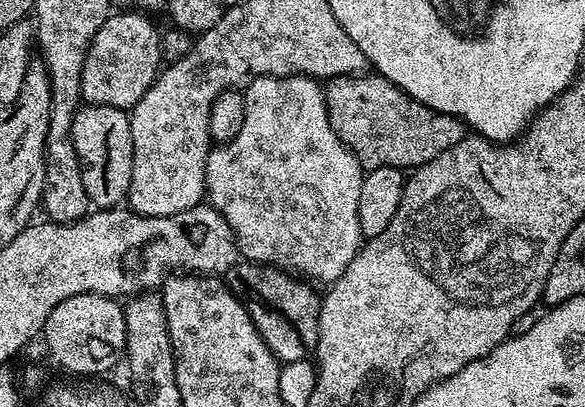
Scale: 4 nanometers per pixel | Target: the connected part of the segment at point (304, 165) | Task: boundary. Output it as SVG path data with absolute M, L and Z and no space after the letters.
M259 76L243 92L245 122L237 138L212 147L205 166L206 203L229 222L244 261L278 268L307 282L335 283L359 253L365 237L357 222L357 202L365 169L329 126L320 81L309 76Z

